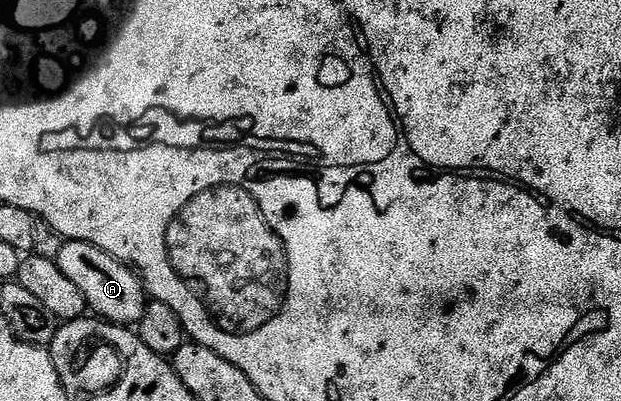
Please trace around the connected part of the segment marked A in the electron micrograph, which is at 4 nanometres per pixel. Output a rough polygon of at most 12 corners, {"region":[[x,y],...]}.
{"region":[[66,241],[60,271],[101,320],[133,326],[148,294],[129,265]]}

